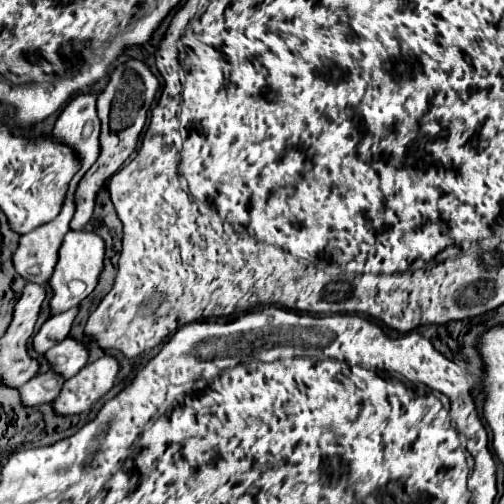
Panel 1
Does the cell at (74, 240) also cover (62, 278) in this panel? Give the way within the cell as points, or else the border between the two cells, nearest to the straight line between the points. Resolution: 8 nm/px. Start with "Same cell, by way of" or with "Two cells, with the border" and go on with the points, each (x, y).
Same cell, by way of (70, 261)

